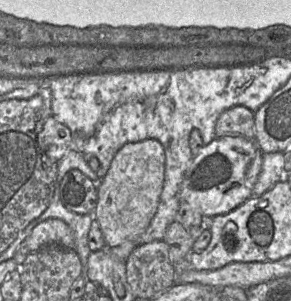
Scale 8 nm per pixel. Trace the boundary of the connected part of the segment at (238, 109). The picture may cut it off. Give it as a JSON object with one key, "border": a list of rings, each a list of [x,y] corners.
{"border":[[[241,105],[227,109],[218,117],[215,133],[217,137],[239,135],[254,140],[254,112]]]}

